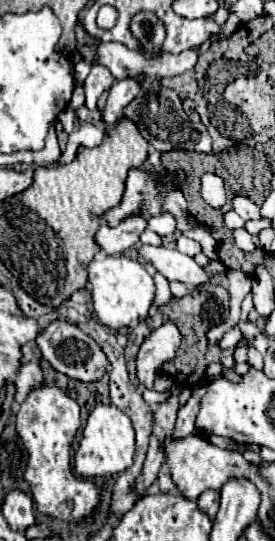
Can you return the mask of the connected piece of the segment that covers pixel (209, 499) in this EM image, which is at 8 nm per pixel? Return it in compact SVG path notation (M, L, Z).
M207 490L207 492L203 492L203 494L197 498L197 508L213 520L215 514L217 514L217 502L219 502L219 492Z

